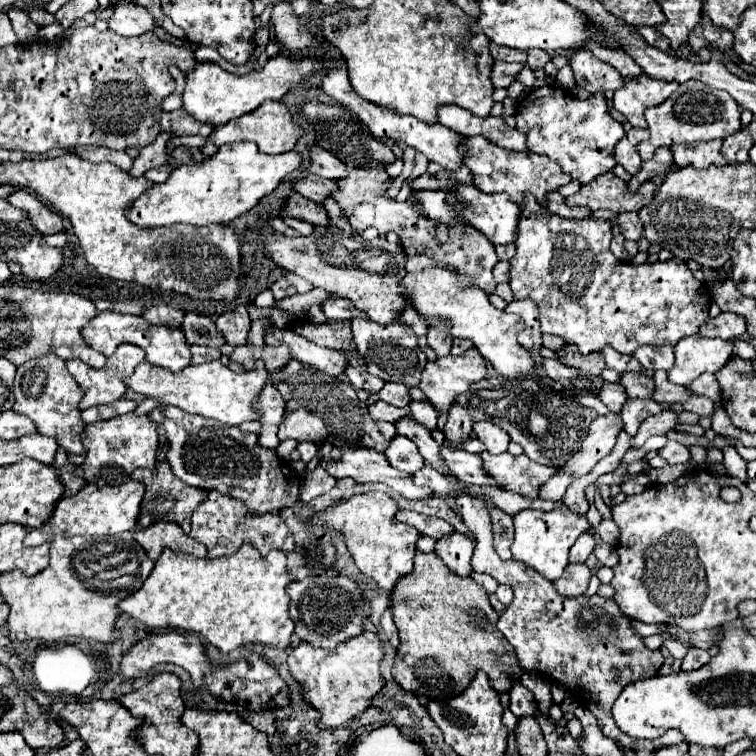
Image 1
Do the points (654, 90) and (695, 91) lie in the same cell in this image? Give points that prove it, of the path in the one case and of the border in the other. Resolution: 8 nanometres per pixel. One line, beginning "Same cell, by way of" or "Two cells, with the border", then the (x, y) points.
Two cells, with the border (647, 129), (644, 112), (648, 108), (665, 102), (679, 85)

